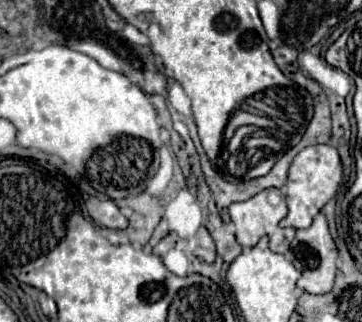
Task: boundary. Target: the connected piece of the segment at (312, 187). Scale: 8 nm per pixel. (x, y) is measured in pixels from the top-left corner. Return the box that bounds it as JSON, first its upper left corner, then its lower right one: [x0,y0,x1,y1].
[281,145,343,229]

